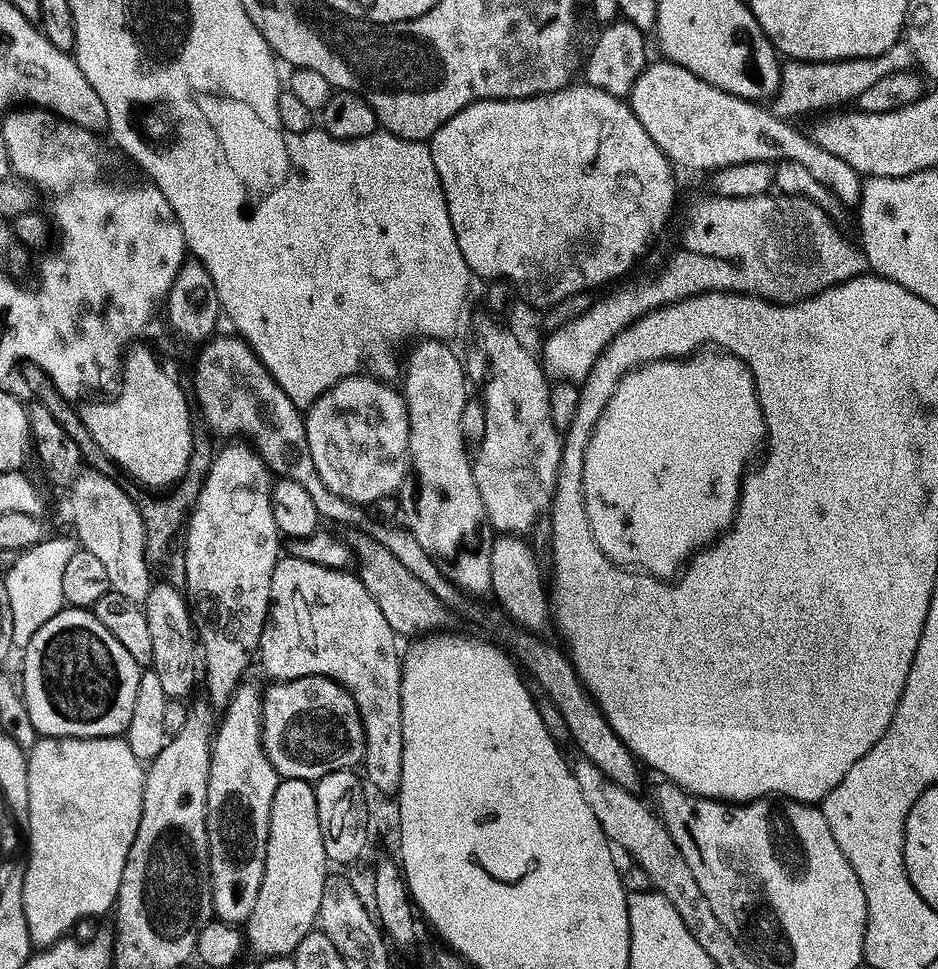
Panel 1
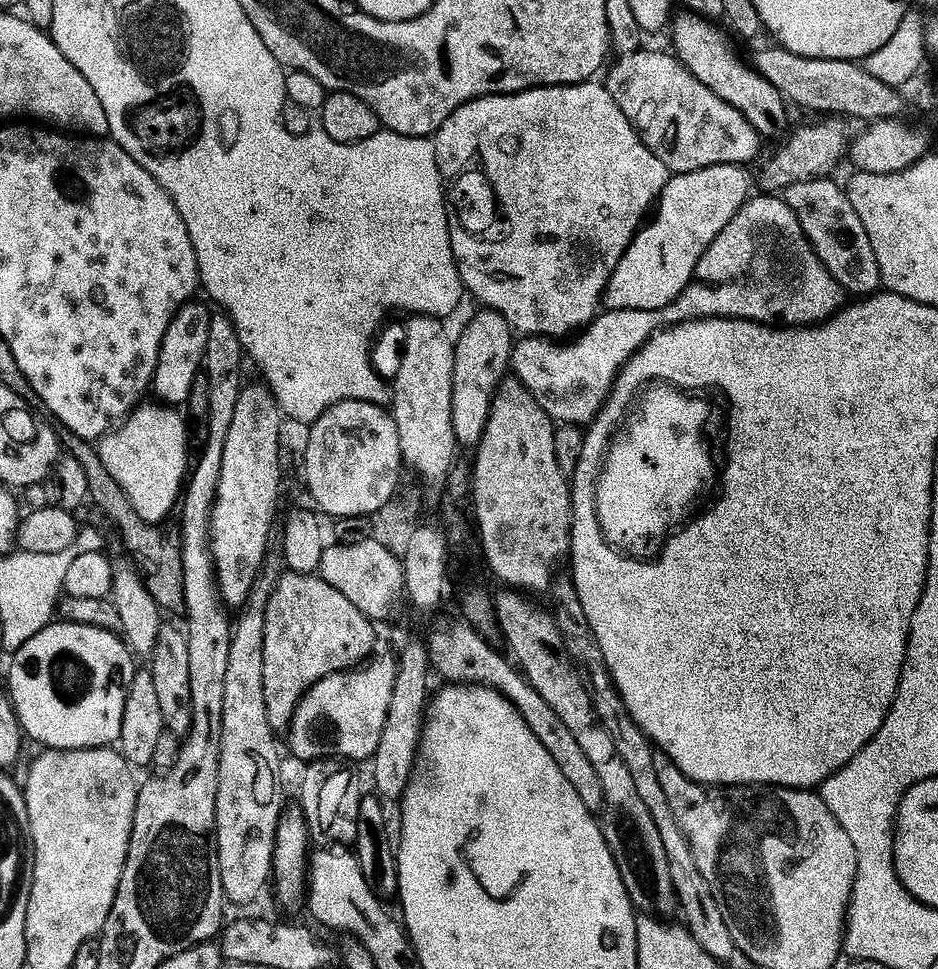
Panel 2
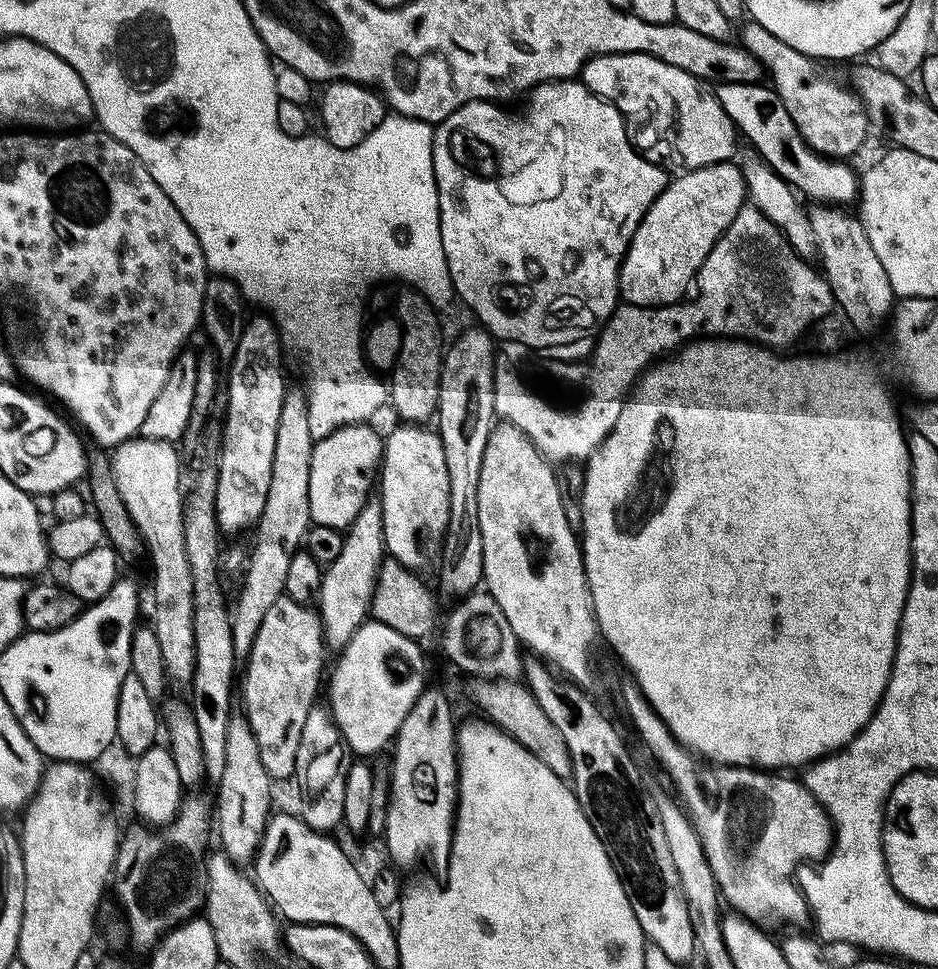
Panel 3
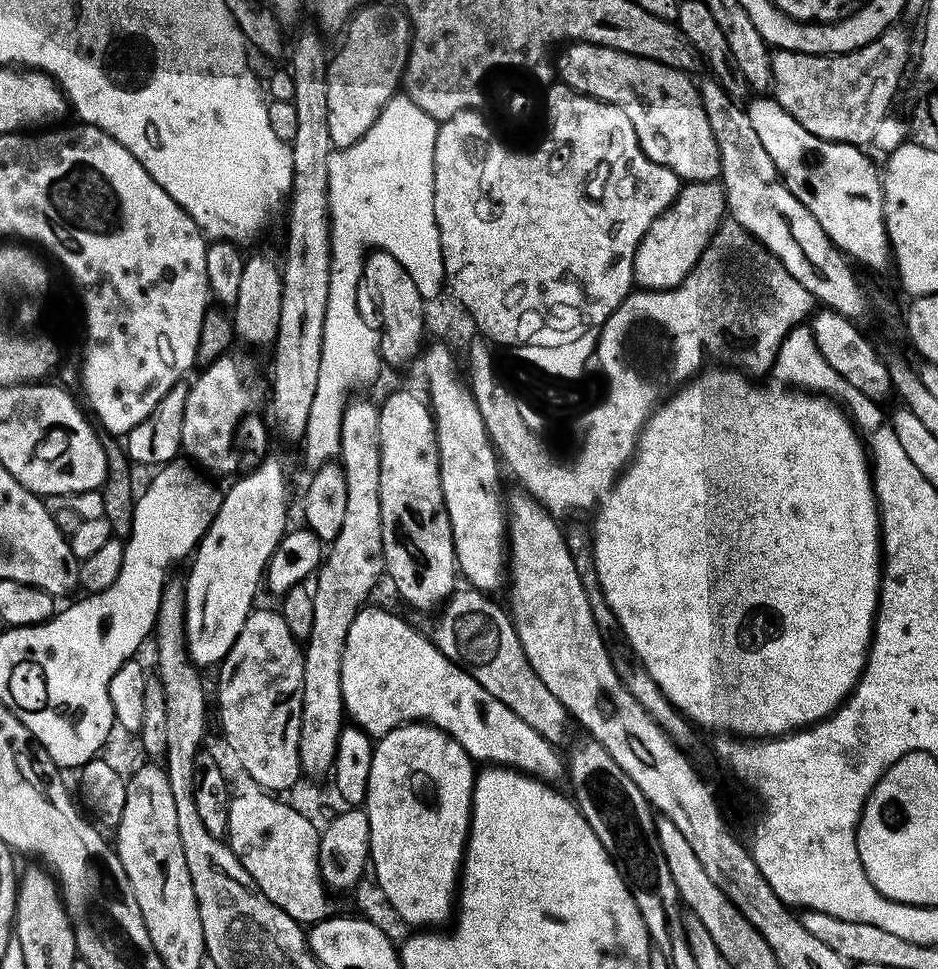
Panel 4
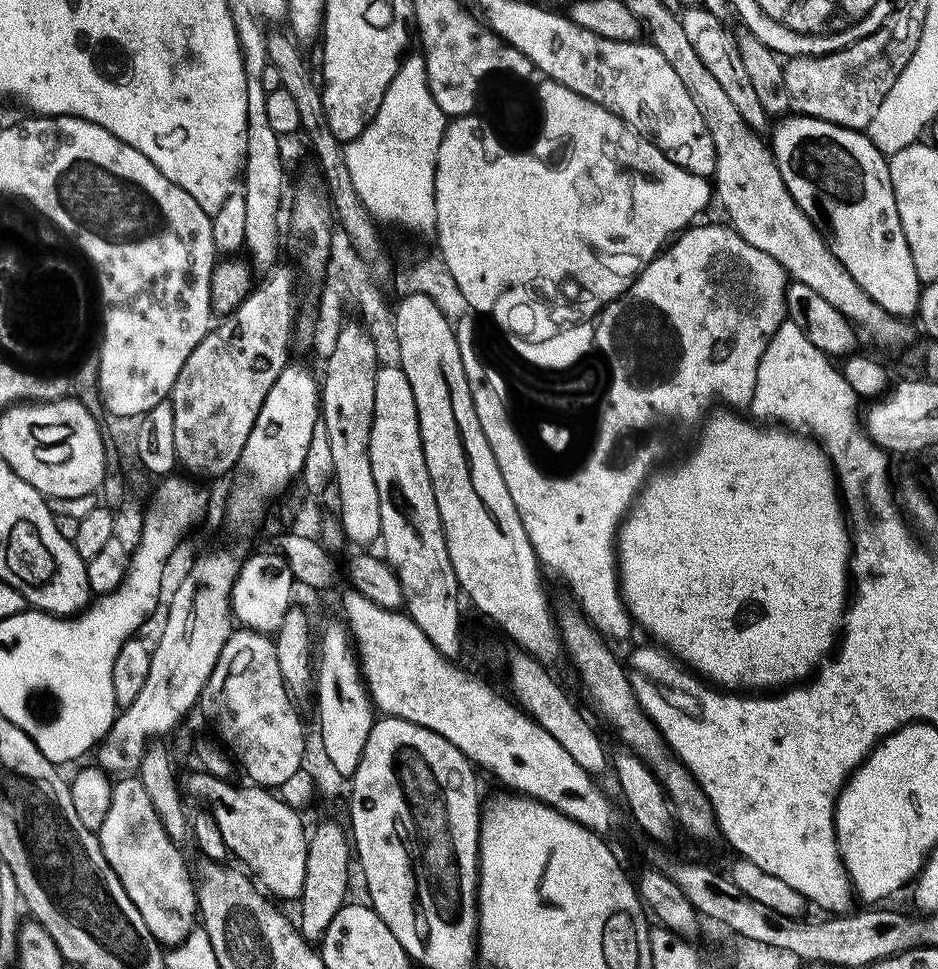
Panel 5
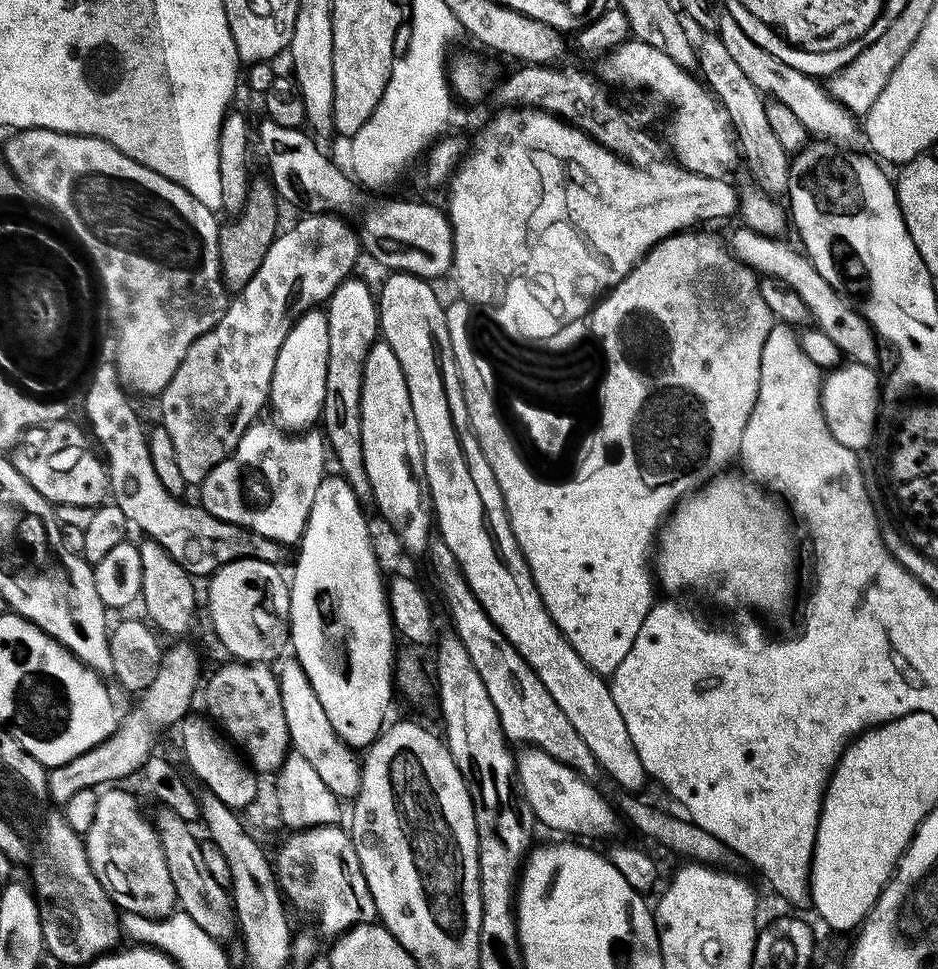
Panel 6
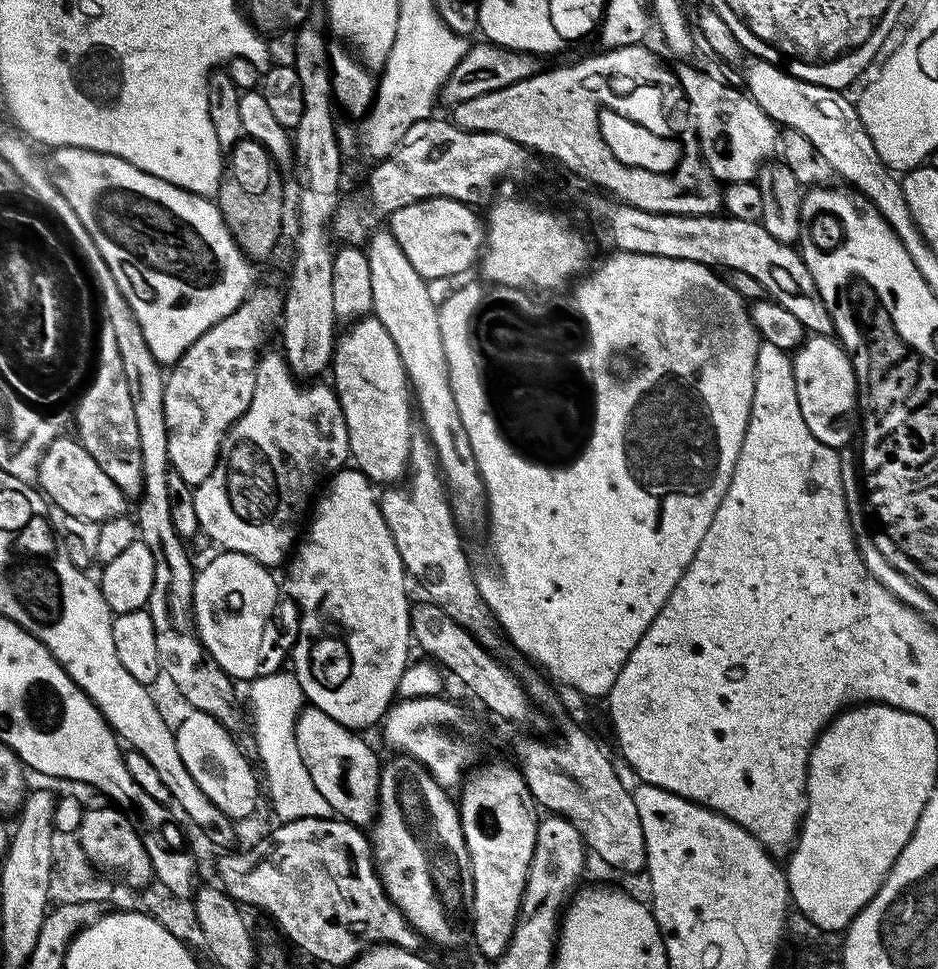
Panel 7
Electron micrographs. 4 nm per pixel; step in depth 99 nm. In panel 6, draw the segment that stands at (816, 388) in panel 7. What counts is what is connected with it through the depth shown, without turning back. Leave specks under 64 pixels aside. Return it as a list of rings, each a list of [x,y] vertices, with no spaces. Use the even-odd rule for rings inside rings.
[[[844,362],[823,377],[820,389],[820,411],[824,414],[824,423],[828,424],[833,438],[847,448],[862,450],[872,440],[872,431],[876,428],[876,412],[878,416],[878,409],[882,404],[882,384],[879,379],[876,381],[876,370],[875,367],[867,364]]]

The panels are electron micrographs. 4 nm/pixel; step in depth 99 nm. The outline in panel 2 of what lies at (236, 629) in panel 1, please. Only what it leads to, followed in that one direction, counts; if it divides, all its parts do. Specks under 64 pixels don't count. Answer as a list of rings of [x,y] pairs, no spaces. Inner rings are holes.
[[[245,383],[238,394],[238,402],[234,402],[234,418],[230,422],[230,430],[226,430],[226,446],[222,446],[222,474],[218,478],[218,490],[212,503],[212,517],[208,520],[208,549],[212,552],[212,565],[216,568],[216,587],[220,589],[220,598],[225,605],[242,606],[246,603],[251,592],[252,584],[255,582],[264,566],[265,559],[269,555],[268,535],[272,532],[272,519],[276,516],[276,499],[280,496],[280,420],[282,413],[276,405],[276,399],[272,396],[272,390],[267,384]]]

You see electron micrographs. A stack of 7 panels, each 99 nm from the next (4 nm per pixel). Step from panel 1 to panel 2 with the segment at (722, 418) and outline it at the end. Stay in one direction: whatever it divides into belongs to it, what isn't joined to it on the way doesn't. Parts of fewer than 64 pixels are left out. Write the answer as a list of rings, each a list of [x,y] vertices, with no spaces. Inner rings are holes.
[[[667,382],[649,383],[639,393],[640,409],[623,421],[622,427],[611,439],[596,480],[596,518],[605,542],[621,552],[644,558],[659,549],[665,537],[689,519],[696,499],[711,484],[713,487],[718,468],[712,465],[712,452],[704,437],[708,404],[700,399],[704,398]]]

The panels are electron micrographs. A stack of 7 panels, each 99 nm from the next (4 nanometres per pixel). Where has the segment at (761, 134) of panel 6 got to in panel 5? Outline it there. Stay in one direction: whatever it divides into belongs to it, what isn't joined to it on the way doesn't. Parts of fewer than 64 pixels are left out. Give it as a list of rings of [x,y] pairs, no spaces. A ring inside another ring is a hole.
[[[702,6],[684,8],[679,13],[678,19],[682,30],[686,30],[686,38],[689,40],[690,46],[694,46],[694,54],[698,54],[698,58],[702,58],[706,70],[710,70],[710,74],[718,82],[718,86],[722,86],[722,91],[730,97],[730,102],[734,102],[738,114],[742,114],[742,118],[746,120],[753,131],[759,134],[763,133],[763,128],[769,127],[770,117],[766,110],[762,110],[762,101],[758,98],[758,94],[754,94],[754,86],[746,75],[746,69],[742,67],[742,58],[738,54],[735,35],[731,31],[728,33],[726,28],[728,26],[718,18],[714,18],[714,14],[710,14]]]

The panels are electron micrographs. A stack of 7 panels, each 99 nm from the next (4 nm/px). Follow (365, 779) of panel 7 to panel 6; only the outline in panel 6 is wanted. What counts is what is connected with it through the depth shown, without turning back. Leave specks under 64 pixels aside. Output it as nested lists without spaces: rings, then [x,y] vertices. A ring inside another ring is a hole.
[[[295,658],[281,659],[278,667],[280,681],[280,697],[282,698],[282,714],[286,714],[286,730],[291,751],[302,754],[310,766],[314,766],[318,778],[326,782],[326,786],[341,801],[351,801],[360,789],[361,761],[357,753],[330,726],[330,718],[326,718],[326,710],[322,710],[322,702],[318,702],[318,694],[314,694],[314,686],[310,686],[310,678],[306,678],[306,670]]]

